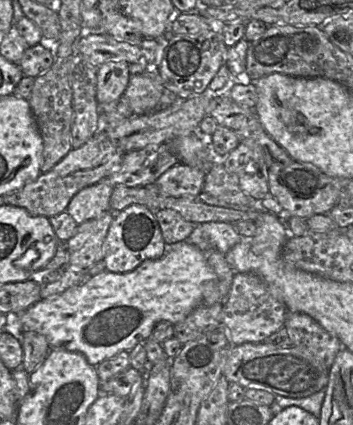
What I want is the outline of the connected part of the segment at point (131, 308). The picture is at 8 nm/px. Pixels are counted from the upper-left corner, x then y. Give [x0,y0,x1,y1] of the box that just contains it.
[20,241,217,367]

